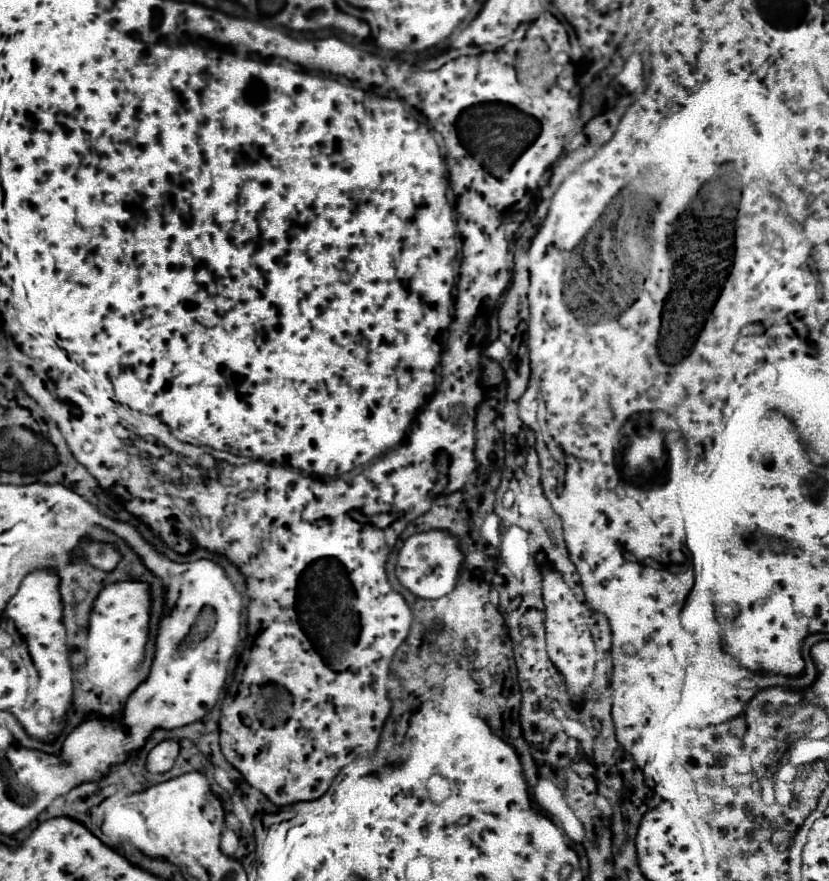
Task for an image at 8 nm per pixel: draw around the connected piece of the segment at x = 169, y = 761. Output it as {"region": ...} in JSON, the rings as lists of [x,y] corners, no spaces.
{"region":[[[174,739],[162,741],[148,755],[148,763],[146,763],[148,771],[150,773],[164,773],[164,771],[168,771],[174,765],[178,753],[180,753],[180,743],[178,741],[174,741]]]}

